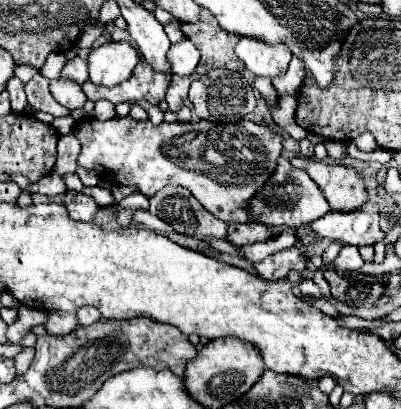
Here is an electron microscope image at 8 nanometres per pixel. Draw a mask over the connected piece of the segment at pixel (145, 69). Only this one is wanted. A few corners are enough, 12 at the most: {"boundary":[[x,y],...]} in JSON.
{"boundary":[[139,62],[129,80],[113,88],[85,82],[91,102],[165,98],[171,74]]}

